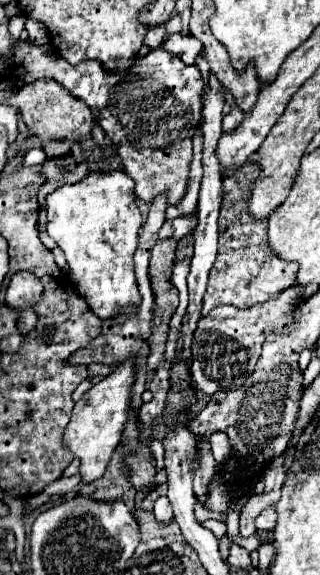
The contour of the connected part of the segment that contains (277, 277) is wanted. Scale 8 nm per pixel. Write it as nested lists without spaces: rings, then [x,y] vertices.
[[[248,164],[248,166],[250,166],[250,172],[244,172],[246,176],[236,180],[236,182],[250,180],[248,186],[240,186],[240,184],[234,188],[230,186],[230,190],[226,190],[222,198],[222,208],[220,208],[220,218],[218,218],[220,248],[218,248],[218,258],[214,262],[214,268],[210,272],[210,282],[204,296],[202,314],[208,314],[214,306],[220,306],[220,304],[250,308],[258,302],[266,302],[268,298],[278,296],[284,288],[290,288],[296,284],[298,266],[292,262],[280,260],[268,246],[268,240],[266,240],[268,222],[264,218],[254,220],[248,214],[248,196],[252,190],[252,182],[256,180],[260,172],[258,164]]]

